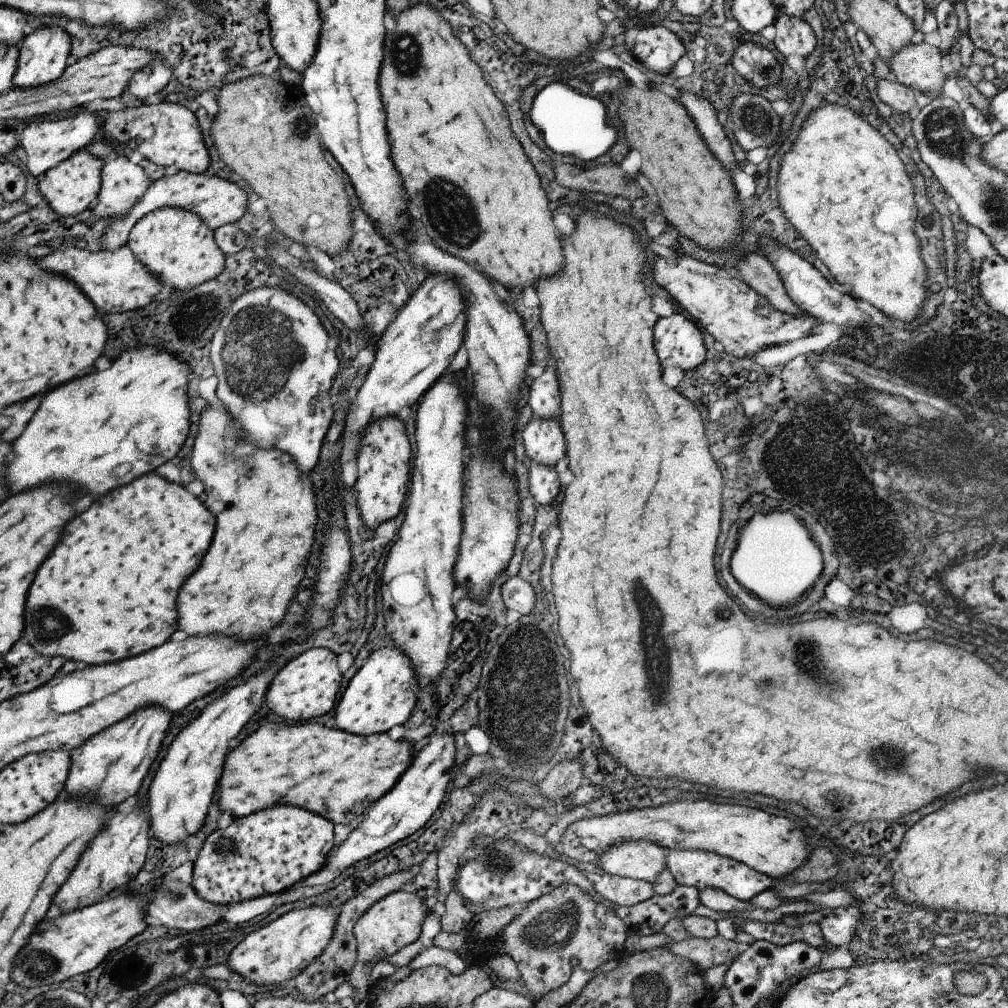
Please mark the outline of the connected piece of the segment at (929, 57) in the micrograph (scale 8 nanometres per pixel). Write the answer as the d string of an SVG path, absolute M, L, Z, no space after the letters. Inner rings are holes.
M909 44L901 48L889 62L891 78L911 90L925 92L931 98L941 96L941 86L947 76L941 74L939 52L929 44Z

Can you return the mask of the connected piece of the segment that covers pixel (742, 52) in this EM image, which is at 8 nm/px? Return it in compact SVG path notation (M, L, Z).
M741 42L731 54L731 66L755 88L765 88L779 80L779 64L773 54L753 42Z

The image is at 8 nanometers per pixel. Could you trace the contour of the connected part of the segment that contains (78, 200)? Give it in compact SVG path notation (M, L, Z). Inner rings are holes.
M79 150L73 152L67 160L63 160L59 166L51 168L49 172L45 172L39 178L39 192L43 196L43 200L47 200L47 204L63 218L69 216L77 216L81 212L85 212L85 208L91 208L99 196L101 190L101 176L103 176L103 166L105 160L93 156L89 150Z

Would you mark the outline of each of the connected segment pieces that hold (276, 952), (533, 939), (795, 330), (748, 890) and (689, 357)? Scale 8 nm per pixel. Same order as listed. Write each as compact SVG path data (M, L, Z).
M339 906L291 910L261 930L247 934L227 956L227 968L239 978L257 986L279 986L283 980L297 978L329 944L335 932Z
M561 886L549 894L533 900L515 920L511 920L503 928L501 940L503 940L505 954L509 954L513 958L529 994L535 998L541 998L549 990L563 986L575 968L589 972L607 960L619 960L625 950L625 944L629 940L627 938L629 934L631 932L621 922L621 918L613 910L609 910L607 904L599 902L593 894L581 892L579 886Z
M659 258L653 266L653 278L679 306L683 306L683 310L697 320L697 324L701 324L717 342L721 342L727 354L737 358L751 358L765 348L805 340L811 336L811 328L821 324L821 320L815 316L793 316L773 308L765 296L757 294L745 282L733 278L729 270L693 258Z
M667 850L667 870L671 872L671 876L675 878L677 886L689 886L689 888L697 888L699 892L705 888L713 888L713 890L723 890L733 898L739 898L743 902L749 902L753 896L765 892L771 888L773 880L767 874L761 874L753 868L749 868L747 864L741 864L737 860L731 858L723 858L719 854L713 852L681 852L681 850Z
M681 314L661 318L657 324L657 356L665 368L693 370L705 358L701 332Z

